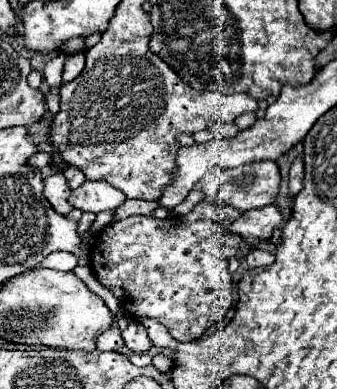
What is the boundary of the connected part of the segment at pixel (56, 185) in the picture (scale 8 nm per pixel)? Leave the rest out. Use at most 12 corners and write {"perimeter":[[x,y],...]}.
{"perimeter":[[61,172],[45,178],[43,194],[55,212],[67,216],[71,190]]}

